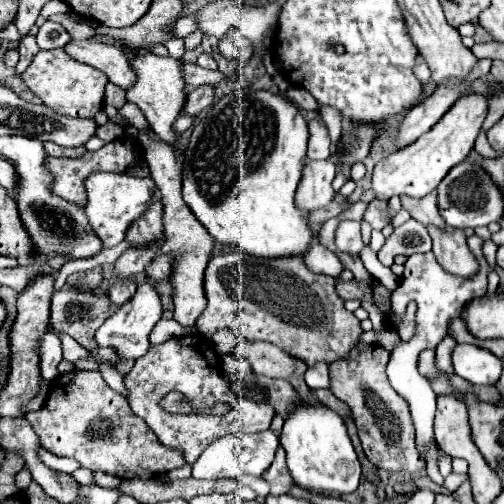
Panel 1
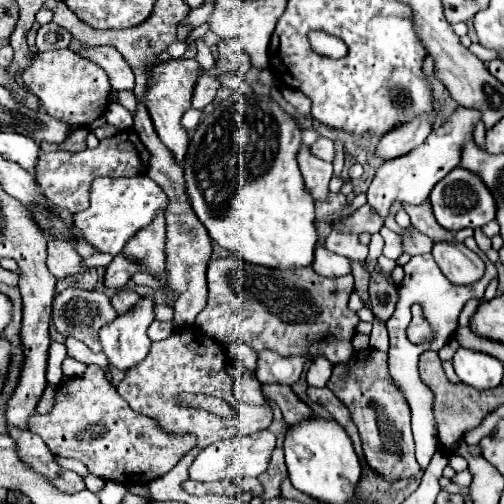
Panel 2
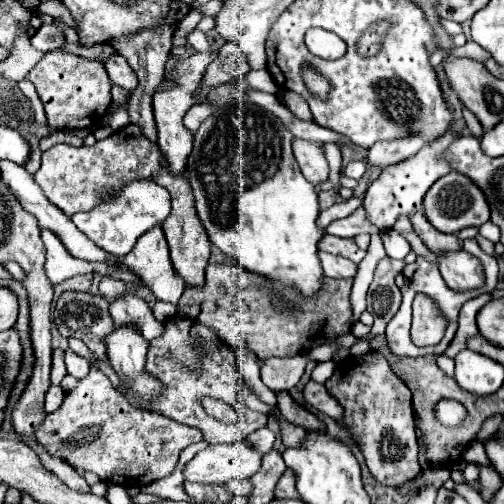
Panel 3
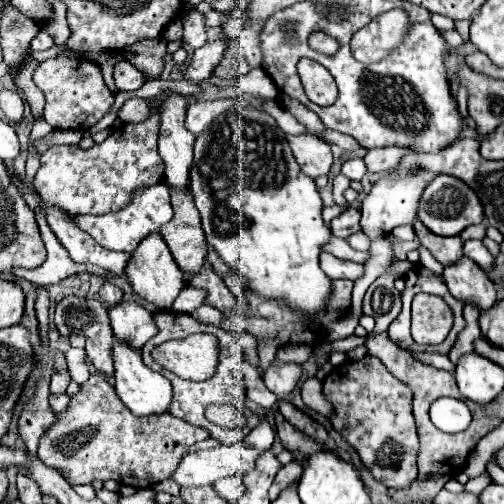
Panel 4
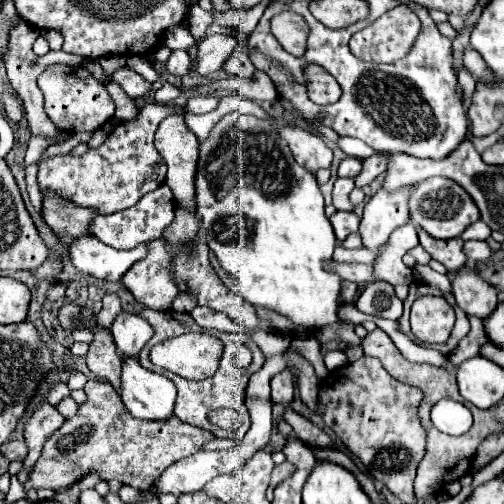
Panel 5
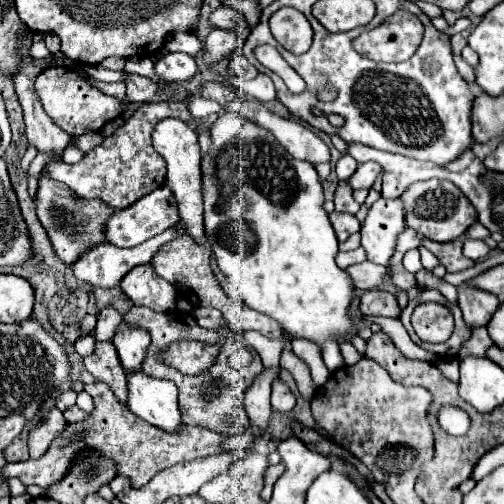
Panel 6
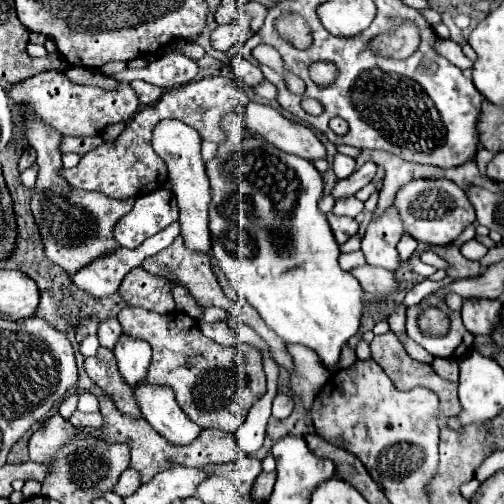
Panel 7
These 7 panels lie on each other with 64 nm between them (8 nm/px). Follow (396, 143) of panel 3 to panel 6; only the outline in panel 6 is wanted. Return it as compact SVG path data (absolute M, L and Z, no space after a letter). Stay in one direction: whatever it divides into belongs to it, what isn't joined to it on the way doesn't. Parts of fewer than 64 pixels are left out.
M364 162L360 164L360 168L354 172L354 176L346 182L352 190L358 190L358 188L372 188L376 176L380 174L380 164L376 162Z

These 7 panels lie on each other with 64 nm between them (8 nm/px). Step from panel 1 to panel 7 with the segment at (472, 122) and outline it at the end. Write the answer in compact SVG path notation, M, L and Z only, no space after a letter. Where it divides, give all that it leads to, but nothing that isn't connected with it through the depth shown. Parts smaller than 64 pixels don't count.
M388 208L378 220L372 220L362 238L362 252L366 262L396 272L400 266L400 256L396 252L396 244L402 234L400 230L404 228L394 208Z

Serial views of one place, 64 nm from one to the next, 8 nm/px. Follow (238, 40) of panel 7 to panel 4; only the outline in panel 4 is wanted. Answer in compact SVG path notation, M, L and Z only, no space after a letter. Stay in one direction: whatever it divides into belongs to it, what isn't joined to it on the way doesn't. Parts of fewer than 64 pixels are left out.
M212 40L206 42L202 48L198 48L192 56L192 60L186 64L186 78L194 84L206 80L212 76L214 68L224 58L226 50L230 48L228 40Z

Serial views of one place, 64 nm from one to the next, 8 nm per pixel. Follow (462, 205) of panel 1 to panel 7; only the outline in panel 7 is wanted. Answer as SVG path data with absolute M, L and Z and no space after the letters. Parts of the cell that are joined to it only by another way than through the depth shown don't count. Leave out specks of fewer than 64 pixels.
M412 180L396 192L392 206L400 214L404 232L428 246L450 244L464 232L466 226L470 226L476 220L474 206L468 200L466 192L450 180Z

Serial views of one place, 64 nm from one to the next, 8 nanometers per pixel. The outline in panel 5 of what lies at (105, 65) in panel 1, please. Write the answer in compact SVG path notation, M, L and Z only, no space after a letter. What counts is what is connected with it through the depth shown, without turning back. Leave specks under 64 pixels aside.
M118 68L114 72L114 82L118 82L132 100L144 98L152 90L152 84L148 80L144 80L140 74L136 74L134 70L130 70L130 68Z

